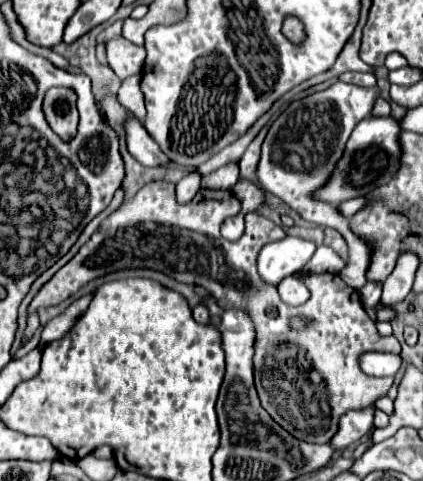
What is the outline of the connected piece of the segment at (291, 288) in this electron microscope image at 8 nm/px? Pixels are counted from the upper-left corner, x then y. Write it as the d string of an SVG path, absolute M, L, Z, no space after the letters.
M294 275L282 279L282 283L278 285L278 293L280 293L282 301L286 305L292 305L292 307L298 307L298 305L302 305L310 299L308 289L304 287L304 283L300 283L300 279L296 279Z

